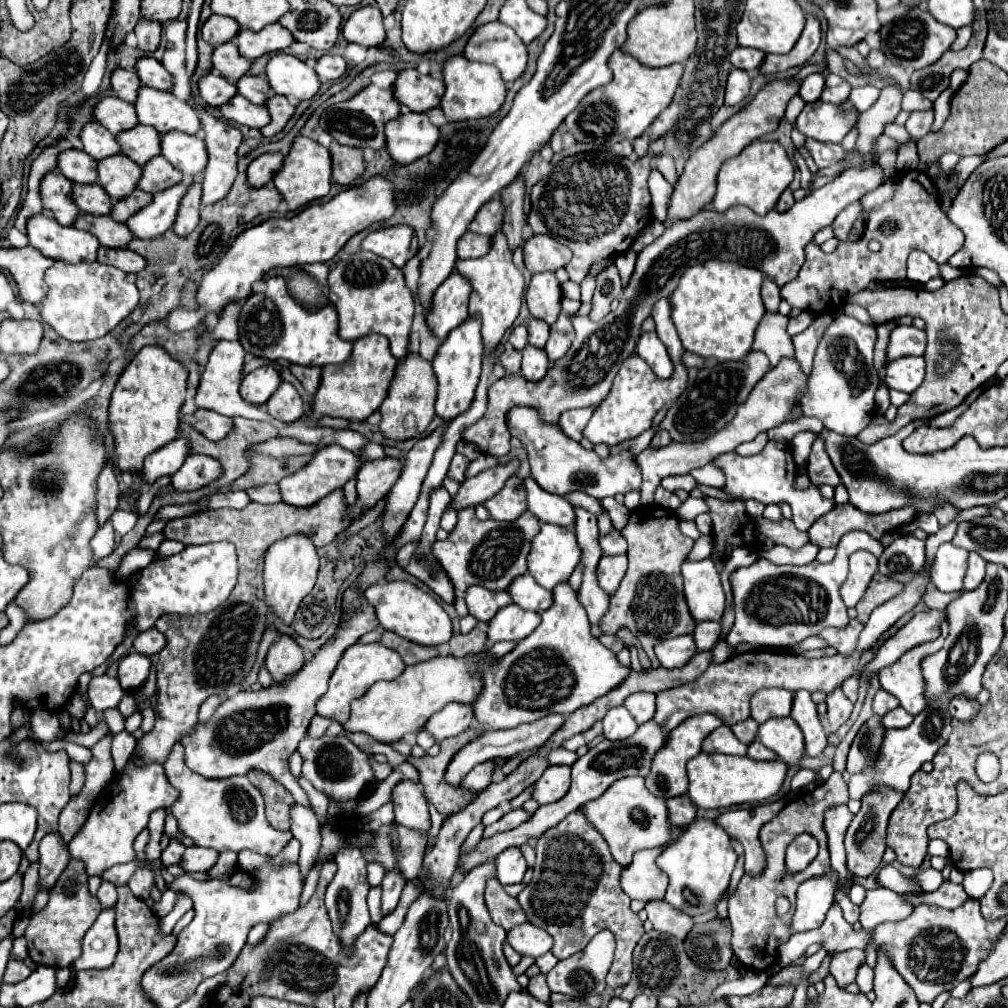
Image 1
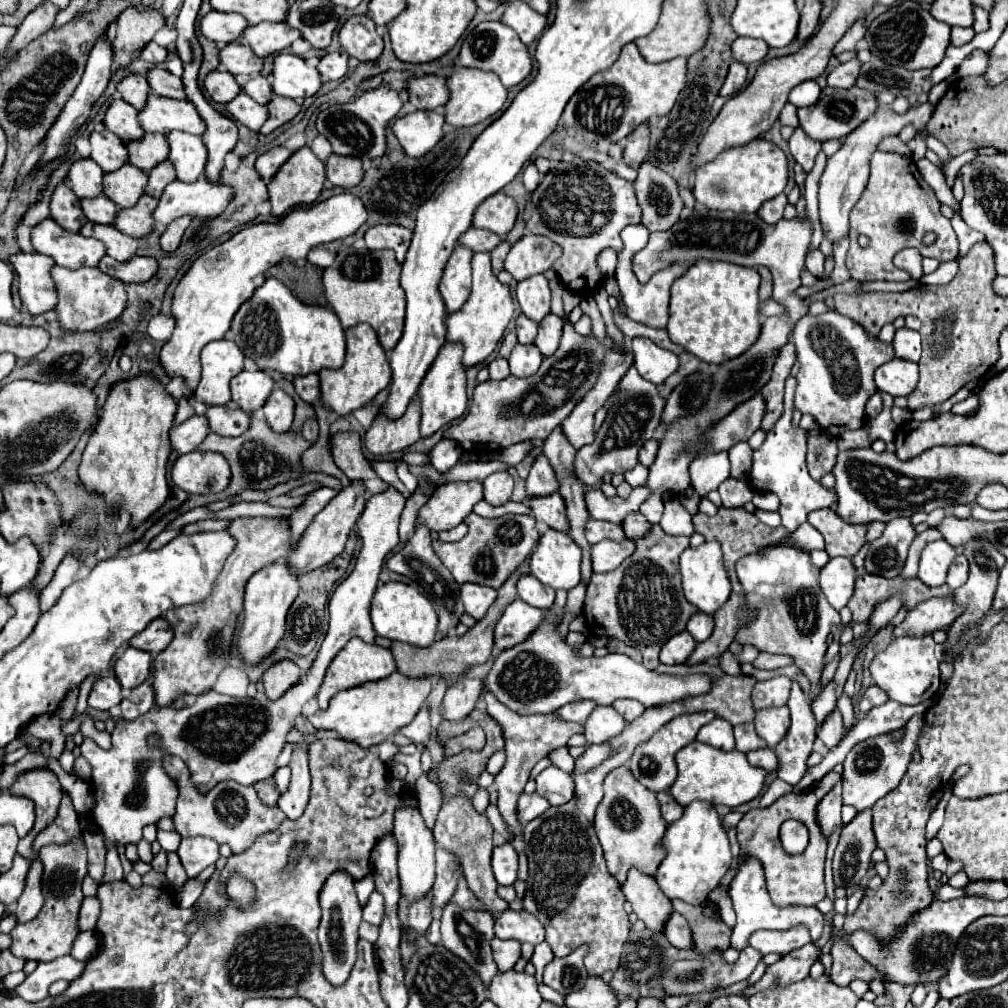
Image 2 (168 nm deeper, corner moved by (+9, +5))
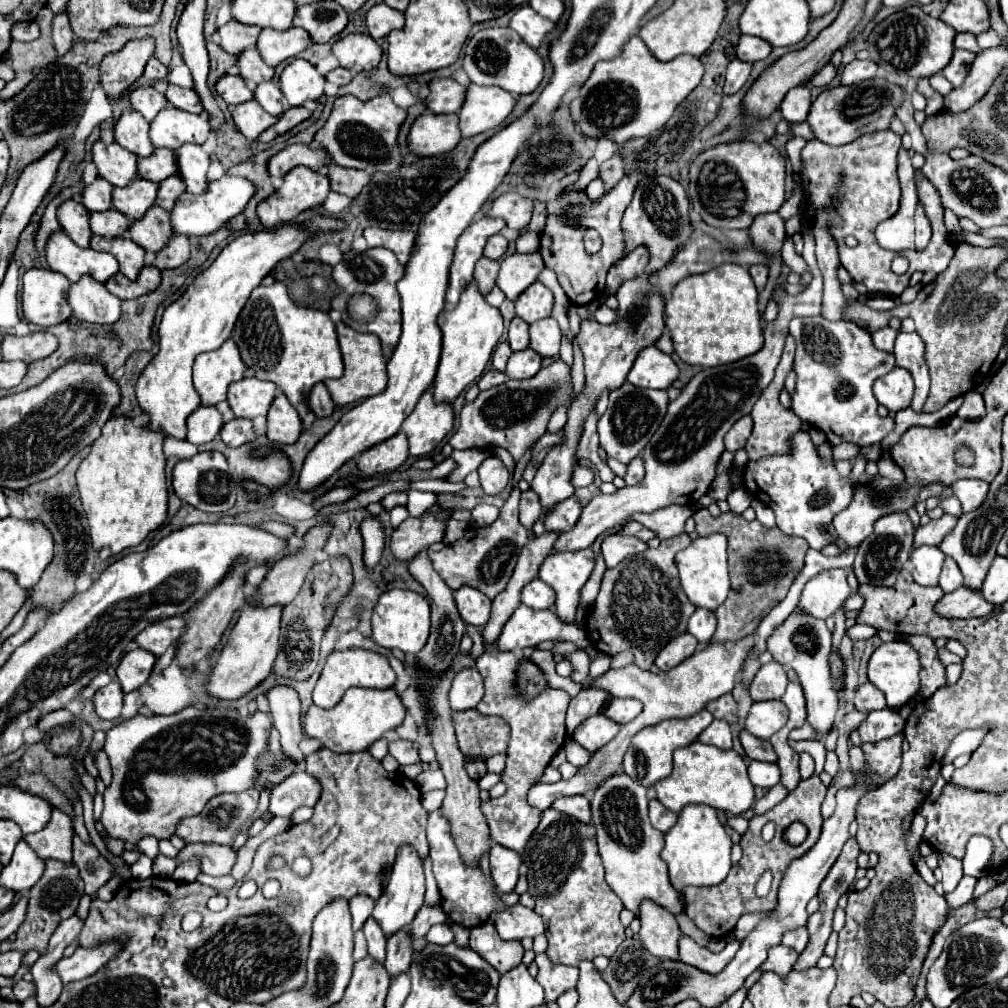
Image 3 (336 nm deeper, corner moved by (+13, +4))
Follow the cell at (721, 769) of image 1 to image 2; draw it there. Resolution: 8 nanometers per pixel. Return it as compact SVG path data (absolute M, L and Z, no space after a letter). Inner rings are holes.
M690 742L676 754L676 764L678 764L678 778L674 786L670 788L672 796L676 798L678 804L688 806L694 800L702 802L712 802L712 804L726 804L730 808L750 802L762 792L766 770L754 768L748 760L746 754L732 750L732 752L722 752L718 748L712 748L708 744L700 742Z

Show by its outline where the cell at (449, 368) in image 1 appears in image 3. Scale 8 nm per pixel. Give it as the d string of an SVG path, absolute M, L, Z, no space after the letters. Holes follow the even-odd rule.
M432 389L426 391L410 417L402 423L402 433L408 437L410 457L426 457L454 427L454 411L448 403L436 405Z

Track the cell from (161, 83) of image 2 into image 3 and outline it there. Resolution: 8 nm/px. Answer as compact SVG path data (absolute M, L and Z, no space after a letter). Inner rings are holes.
M168 85L168 91L166 91L166 99L170 105L174 105L176 109L184 109L188 113L202 113L204 107L200 103L200 97L196 95L196 91L192 89L182 89L178 85Z

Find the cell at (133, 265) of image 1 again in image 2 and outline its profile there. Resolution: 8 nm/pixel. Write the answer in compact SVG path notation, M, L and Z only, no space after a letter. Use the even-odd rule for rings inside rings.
M104 256L98 268L106 274L112 274L114 278L120 278L122 282L146 282L156 274L158 264L150 256L136 256L132 262L116 262L114 258Z

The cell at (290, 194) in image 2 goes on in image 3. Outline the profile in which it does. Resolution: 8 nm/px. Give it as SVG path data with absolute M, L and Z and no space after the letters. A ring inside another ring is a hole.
M296 167L284 177L284 185L258 205L260 223L266 229L292 221L306 209L314 209L326 201L330 193L328 177L310 171L308 167Z

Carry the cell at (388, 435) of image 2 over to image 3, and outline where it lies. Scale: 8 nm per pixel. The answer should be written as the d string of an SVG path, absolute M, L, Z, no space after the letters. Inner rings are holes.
M396 433L392 439L364 451L356 465L360 475L372 477L376 473L396 471L408 459L408 439L402 433Z

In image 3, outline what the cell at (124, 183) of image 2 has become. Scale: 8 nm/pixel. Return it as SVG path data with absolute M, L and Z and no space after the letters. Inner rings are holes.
M136 177L128 187L114 187L114 193L112 193L114 209L128 215L128 219L134 219L134 221L142 219L148 207L154 205L156 191L158 191L156 183Z

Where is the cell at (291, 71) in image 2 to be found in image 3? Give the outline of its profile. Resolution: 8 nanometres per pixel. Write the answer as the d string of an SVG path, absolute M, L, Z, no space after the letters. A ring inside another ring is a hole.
M294 59L280 75L280 89L290 107L320 99L324 95L324 83L324 75L304 59Z

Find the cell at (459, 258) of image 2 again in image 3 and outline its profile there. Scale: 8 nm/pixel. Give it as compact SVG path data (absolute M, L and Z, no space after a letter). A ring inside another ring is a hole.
M480 217L474 223L468 225L468 231L460 235L454 261L450 267L450 283L446 293L448 307L454 307L462 295L462 291L472 283L474 279L474 265L482 257L484 243L488 237L500 233L506 227L504 219L492 219L492 217Z

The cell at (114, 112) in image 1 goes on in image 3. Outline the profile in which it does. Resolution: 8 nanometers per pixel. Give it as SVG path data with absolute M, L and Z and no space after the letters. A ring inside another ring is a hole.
M130 109L130 111L124 111L122 117L116 121L114 137L130 153L138 157L148 157L154 151L152 141L148 137L148 129L150 129L150 123L142 115Z

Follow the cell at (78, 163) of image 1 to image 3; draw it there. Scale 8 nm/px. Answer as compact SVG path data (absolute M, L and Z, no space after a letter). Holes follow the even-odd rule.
M98 177L90 187L84 189L84 195L82 195L82 203L88 211L110 211L112 209L112 185Z

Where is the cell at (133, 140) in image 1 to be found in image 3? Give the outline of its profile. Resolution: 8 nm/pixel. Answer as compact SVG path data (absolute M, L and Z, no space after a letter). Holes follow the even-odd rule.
M156 149L150 157L144 157L138 161L138 175L142 179L160 183L172 175L178 175L176 167L176 155L168 149Z

